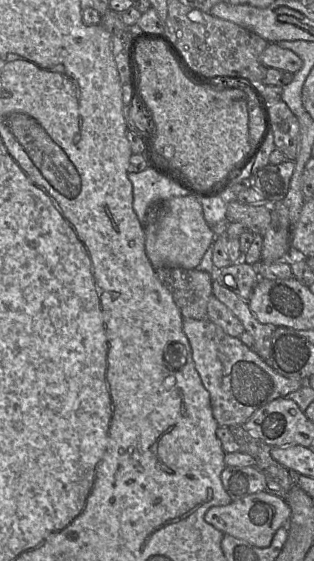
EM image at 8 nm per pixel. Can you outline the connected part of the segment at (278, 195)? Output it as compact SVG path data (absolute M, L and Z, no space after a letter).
M294 161L278 165L268 164L251 174L251 187L259 192L268 203L282 202L289 191L289 184L295 169Z

